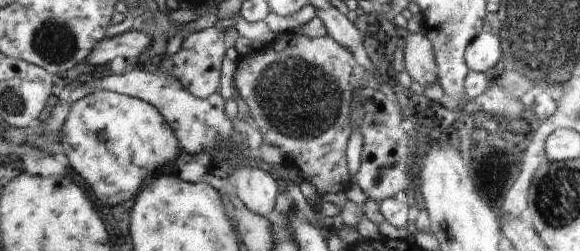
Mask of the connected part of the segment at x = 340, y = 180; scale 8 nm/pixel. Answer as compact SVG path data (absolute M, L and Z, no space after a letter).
M287 31L262 47L240 56L232 83L247 104L263 142L279 148L285 165L297 168L303 180L315 186L319 197L345 193L349 184L345 158L351 134L349 96L353 90L364 87L379 89L379 82L366 67L355 62L350 50L328 34L310 38Z

